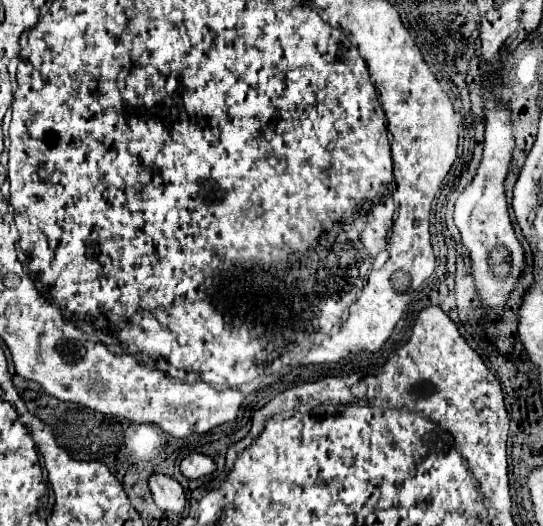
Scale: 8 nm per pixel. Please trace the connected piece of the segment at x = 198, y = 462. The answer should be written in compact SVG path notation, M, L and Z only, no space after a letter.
M188 454L182 462L180 462L180 472L186 478L202 478L208 476L216 470L216 464L210 456L204 454Z

